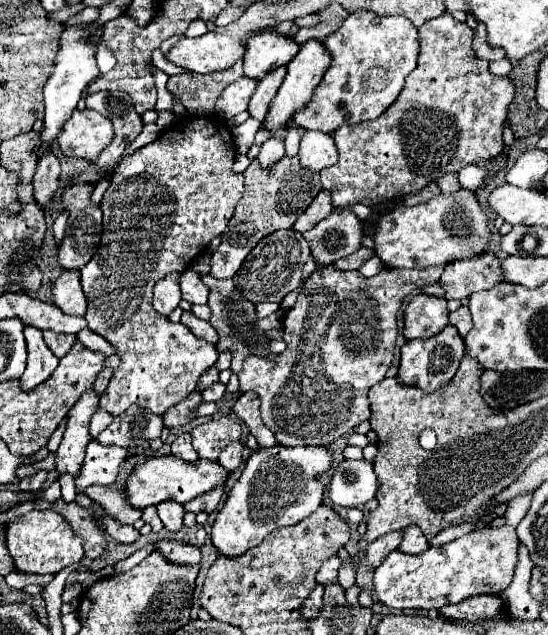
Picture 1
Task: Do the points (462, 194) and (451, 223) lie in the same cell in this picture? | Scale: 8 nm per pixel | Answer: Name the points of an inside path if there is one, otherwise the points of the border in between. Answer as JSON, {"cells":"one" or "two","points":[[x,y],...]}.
{"cells":"one","points":[[459,211]]}

